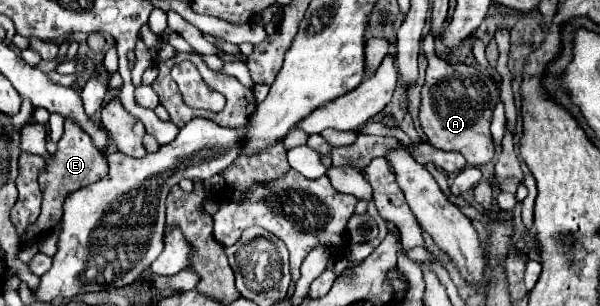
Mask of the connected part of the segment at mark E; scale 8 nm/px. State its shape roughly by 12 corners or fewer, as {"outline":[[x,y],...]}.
{"outline":[[64,124],[58,152],[38,178],[42,214],[20,246],[46,236],[68,194],[108,174],[90,136]]}

